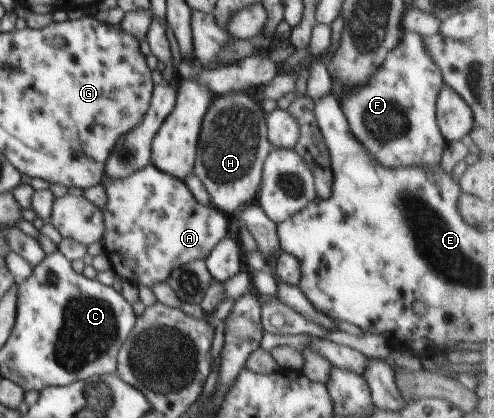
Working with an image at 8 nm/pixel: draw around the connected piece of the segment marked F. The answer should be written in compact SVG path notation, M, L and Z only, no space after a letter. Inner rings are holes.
M403 30L401 42L387 54L387 58L367 84L343 92L340 107L349 122L353 136L363 144L363 148L367 148L367 152L383 168L421 166L421 168L435 169L441 162L446 143L436 121L437 96L443 85L441 71L429 56L423 36Z

